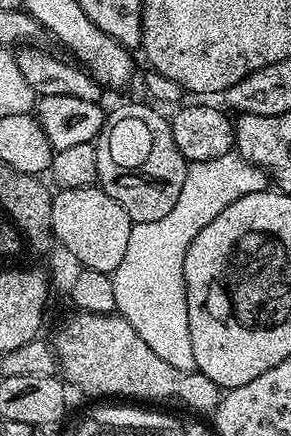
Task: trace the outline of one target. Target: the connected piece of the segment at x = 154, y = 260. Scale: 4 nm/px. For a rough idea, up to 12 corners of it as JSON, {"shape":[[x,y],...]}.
{"shape":[[231,152],[187,165],[168,216],[136,222],[116,311],[193,371],[184,256],[268,175]]}

